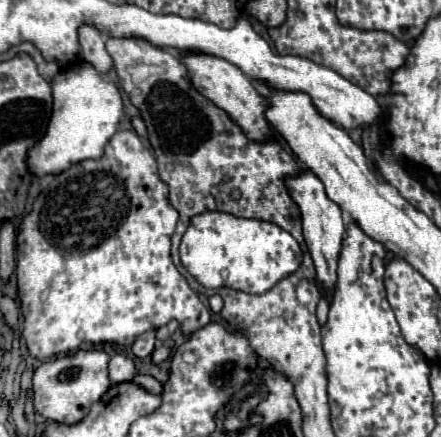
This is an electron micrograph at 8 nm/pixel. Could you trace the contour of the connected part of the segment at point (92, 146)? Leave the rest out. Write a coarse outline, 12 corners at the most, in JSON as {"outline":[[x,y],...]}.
{"outline":[[81,62],[53,82],[33,176],[99,160],[119,130],[113,82]]}

